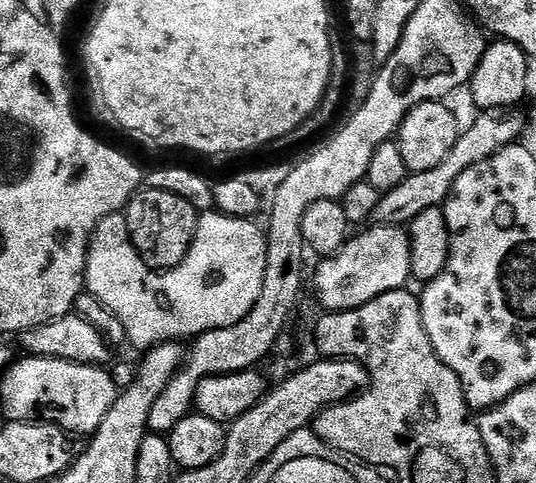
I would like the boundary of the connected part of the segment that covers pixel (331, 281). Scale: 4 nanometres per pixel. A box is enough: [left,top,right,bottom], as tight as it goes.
[314,224,411,313]

